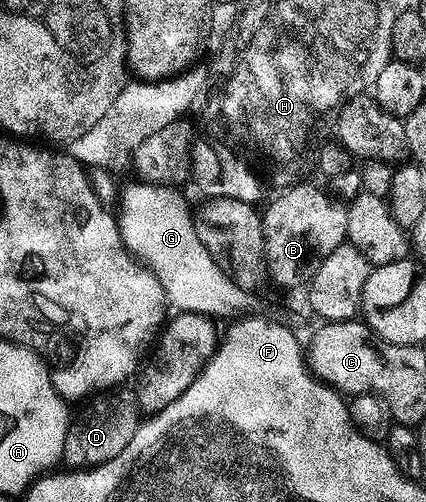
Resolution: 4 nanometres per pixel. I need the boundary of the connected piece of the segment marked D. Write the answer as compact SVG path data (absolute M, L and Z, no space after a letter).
M133 391L102 393L89 400L80 417L75 416L66 430L61 464L67 470L86 470L112 460L132 441L140 422L137 394Z

